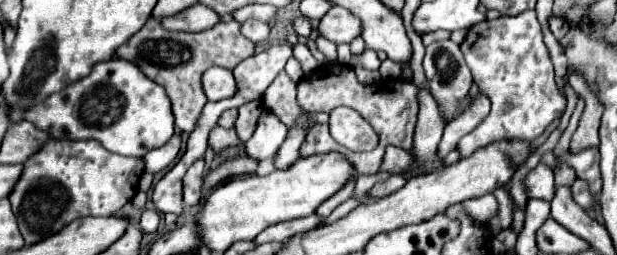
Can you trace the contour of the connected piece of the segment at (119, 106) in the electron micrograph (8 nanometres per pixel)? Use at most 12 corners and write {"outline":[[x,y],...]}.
{"outline":[[119,57],[35,101],[53,139],[143,157],[173,135],[165,89]]}

